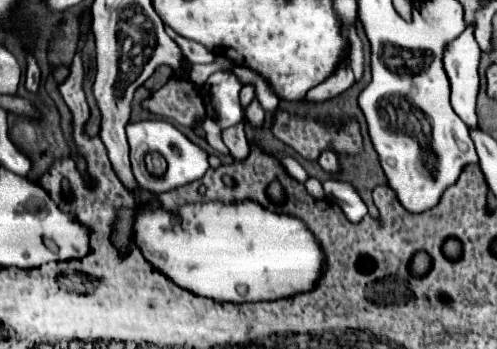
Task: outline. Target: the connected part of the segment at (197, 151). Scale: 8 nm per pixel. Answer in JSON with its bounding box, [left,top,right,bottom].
[126,120,210,194]

